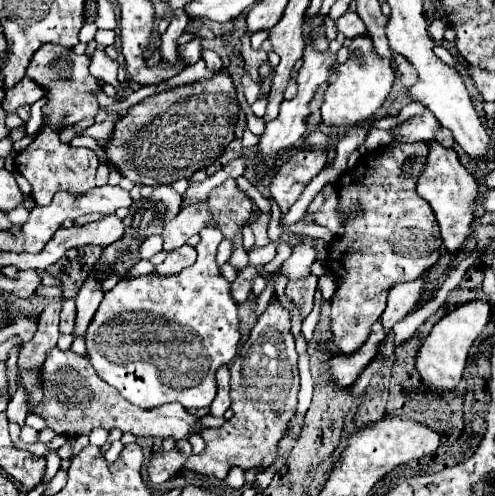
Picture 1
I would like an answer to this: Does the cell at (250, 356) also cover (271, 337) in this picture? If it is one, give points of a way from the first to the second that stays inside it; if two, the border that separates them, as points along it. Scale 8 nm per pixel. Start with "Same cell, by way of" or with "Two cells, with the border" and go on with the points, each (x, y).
Same cell, by way of (256, 345)

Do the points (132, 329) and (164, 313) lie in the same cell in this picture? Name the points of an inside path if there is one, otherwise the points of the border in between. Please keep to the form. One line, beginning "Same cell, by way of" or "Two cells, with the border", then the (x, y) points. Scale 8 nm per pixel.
Same cell, by way of (150, 329)

